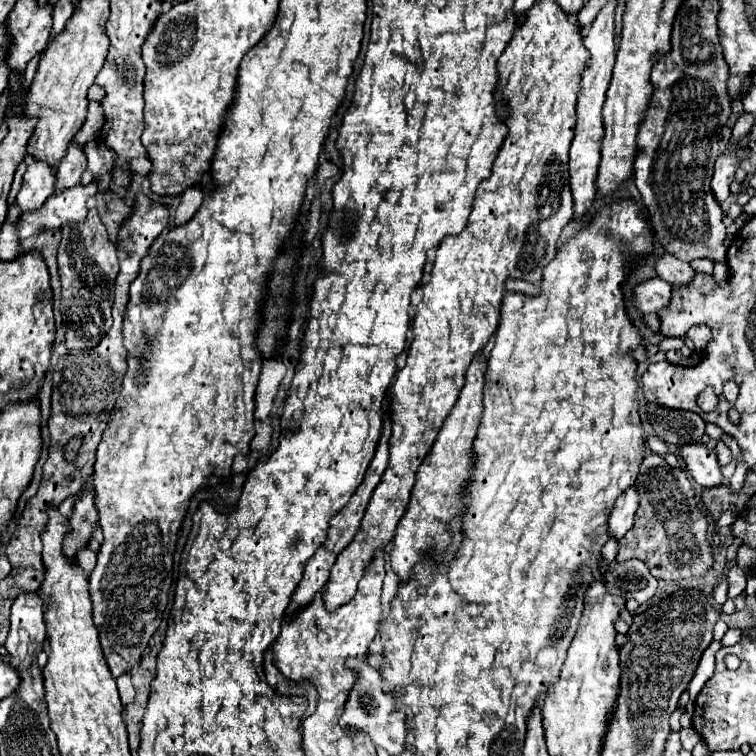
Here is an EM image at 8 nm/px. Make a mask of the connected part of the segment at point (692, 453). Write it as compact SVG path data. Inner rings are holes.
M690 443L690 445L680 447L680 455L686 463L686 469L690 471L690 475L694 477L698 485L712 489L724 483L714 451L708 451L700 443Z

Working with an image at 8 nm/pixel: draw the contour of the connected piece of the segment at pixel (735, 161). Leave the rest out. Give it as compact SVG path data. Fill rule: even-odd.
M736 143L734 147L726 147L714 165L714 177L712 177L712 193L722 203L730 197L730 183L734 181L734 173L740 167L744 159L752 155L752 149L748 145Z

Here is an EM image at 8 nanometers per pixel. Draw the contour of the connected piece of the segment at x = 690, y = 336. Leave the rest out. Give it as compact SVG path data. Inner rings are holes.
M696 325L686 333L686 339L694 345L696 353L702 353L706 343L710 341L710 327L708 325Z

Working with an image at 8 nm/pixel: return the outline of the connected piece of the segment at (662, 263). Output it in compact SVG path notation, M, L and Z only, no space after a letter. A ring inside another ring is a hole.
M668 253L658 259L656 271L658 271L658 277L664 279L666 283L670 283L672 287L684 287L684 285L692 283L692 279L694 279L694 269L686 261L680 261Z

